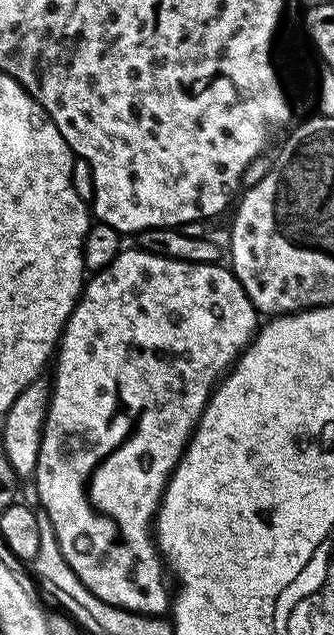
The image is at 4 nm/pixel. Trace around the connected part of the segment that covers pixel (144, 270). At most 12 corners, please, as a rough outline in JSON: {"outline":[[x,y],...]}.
{"outline":[[120,250],[63,334],[33,484],[101,601],[166,616],[153,516],[261,319]]}

